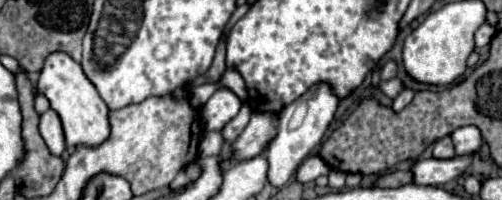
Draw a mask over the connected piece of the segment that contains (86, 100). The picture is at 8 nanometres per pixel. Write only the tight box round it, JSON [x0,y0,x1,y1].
[37,51,109,147]

